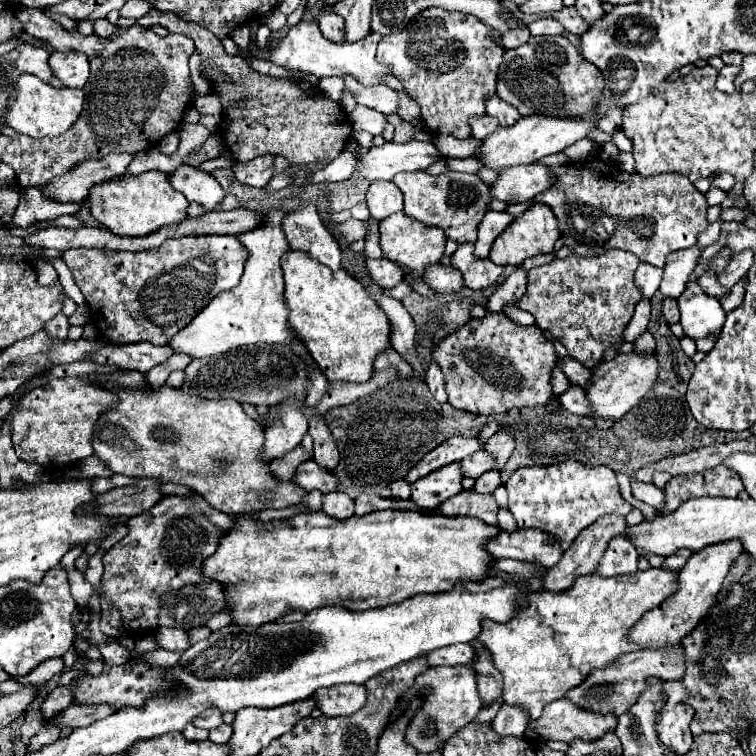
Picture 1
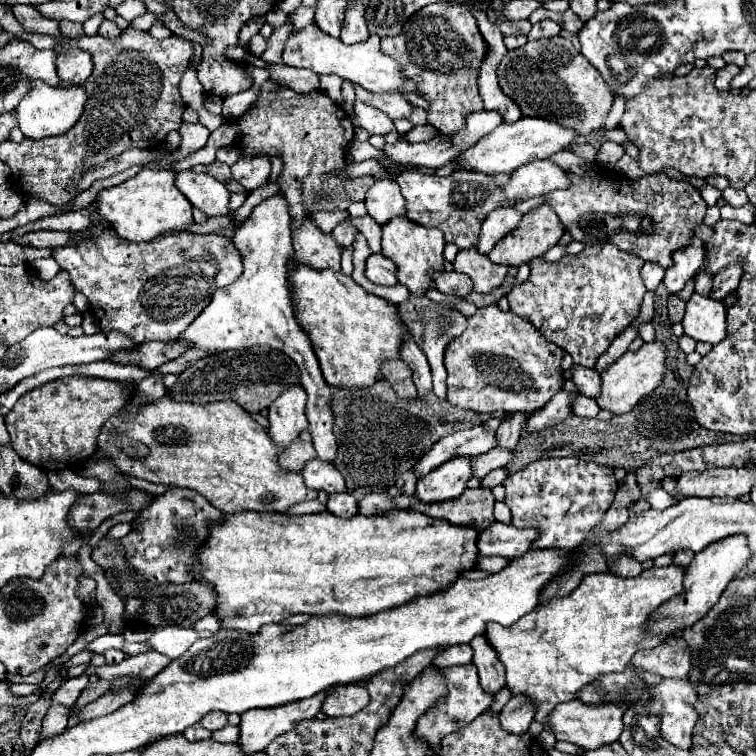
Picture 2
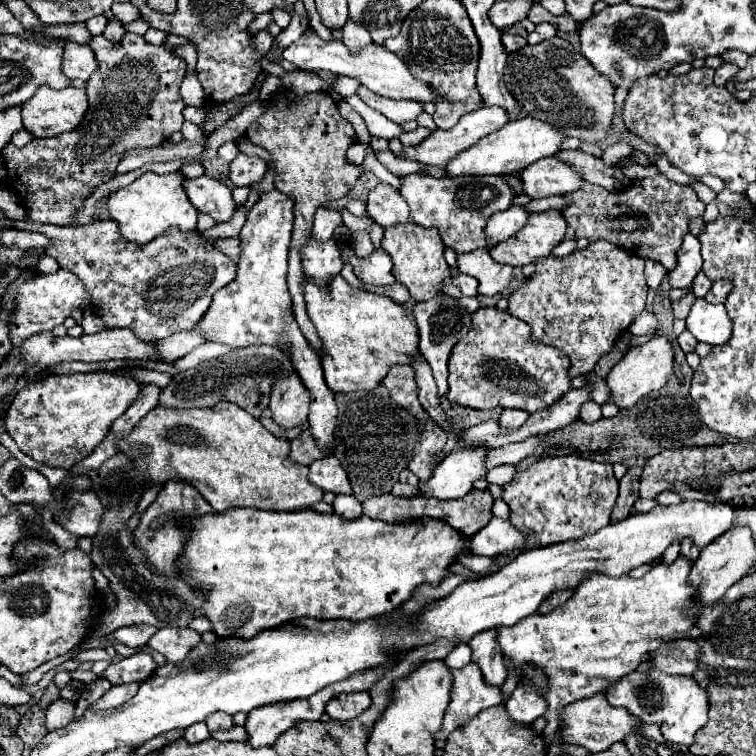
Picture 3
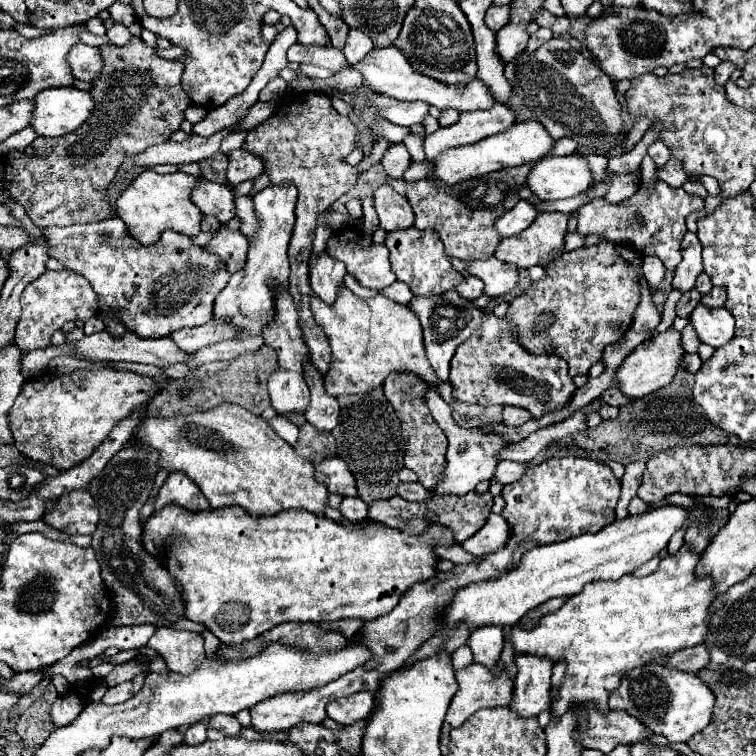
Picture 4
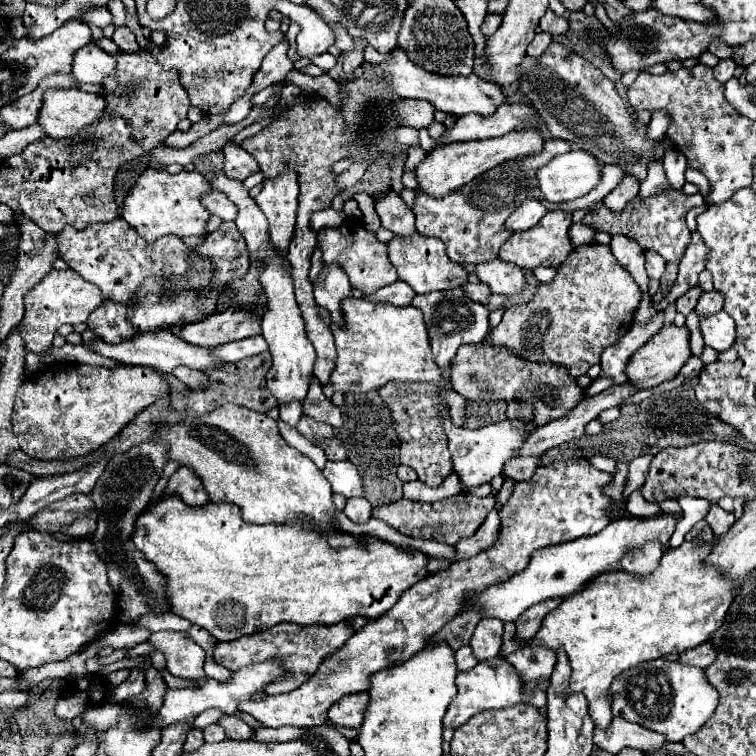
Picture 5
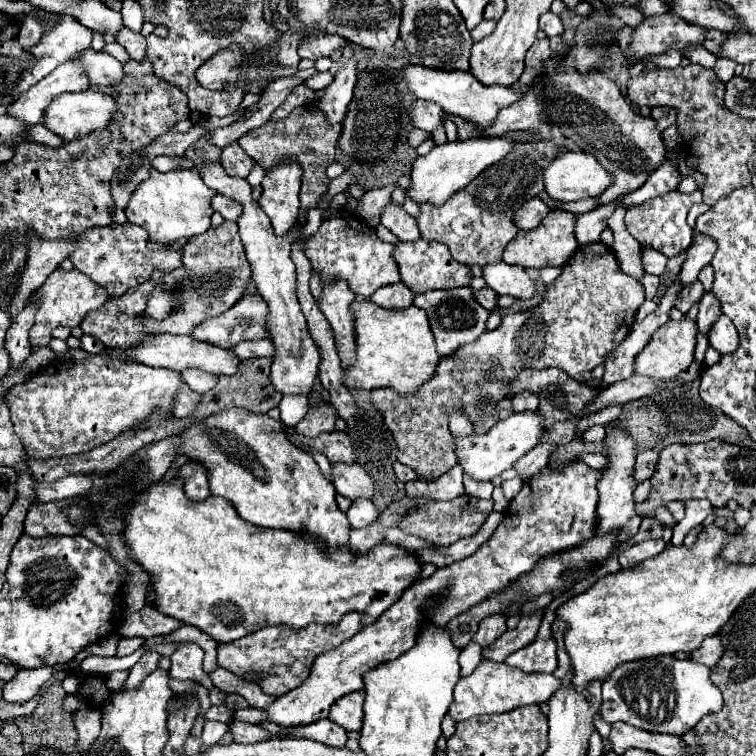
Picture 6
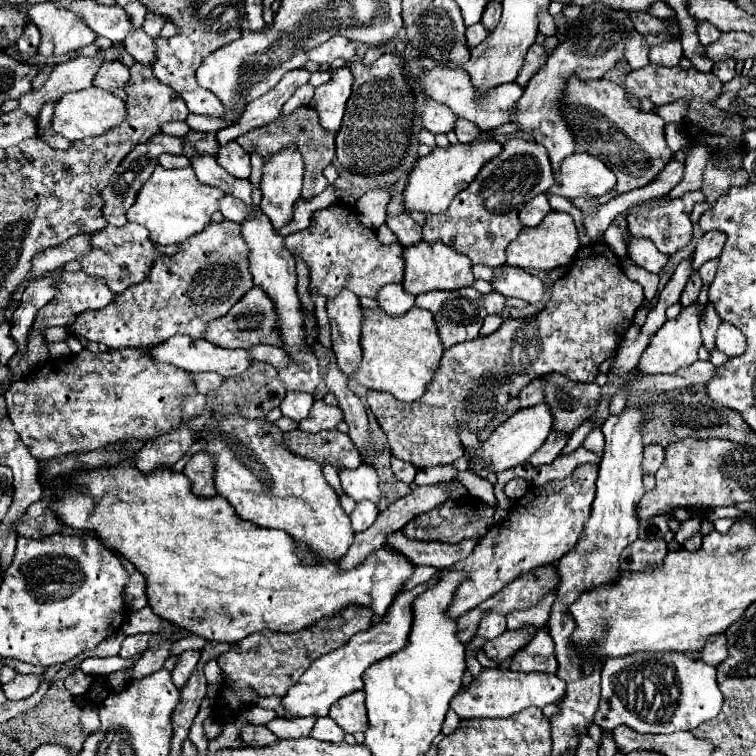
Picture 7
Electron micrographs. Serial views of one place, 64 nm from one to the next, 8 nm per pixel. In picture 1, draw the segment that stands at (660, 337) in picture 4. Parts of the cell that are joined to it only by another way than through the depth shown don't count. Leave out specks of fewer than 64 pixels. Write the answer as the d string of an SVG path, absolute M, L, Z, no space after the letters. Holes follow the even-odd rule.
M634 352L630 354L618 354L614 360L604 362L596 366L590 378L588 386L588 402L592 410L592 418L604 418L604 420L620 420L630 408L634 408L640 398L650 390L658 374L658 362L654 356L638 356Z

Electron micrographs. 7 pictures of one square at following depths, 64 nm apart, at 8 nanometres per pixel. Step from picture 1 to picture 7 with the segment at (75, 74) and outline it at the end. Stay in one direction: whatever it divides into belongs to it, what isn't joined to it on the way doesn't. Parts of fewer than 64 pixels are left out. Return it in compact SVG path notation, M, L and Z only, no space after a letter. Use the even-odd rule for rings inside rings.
M104 60L94 76L94 86L102 88L102 90L114 90L114 88L122 88L130 78L130 72L124 64L120 64L118 60Z

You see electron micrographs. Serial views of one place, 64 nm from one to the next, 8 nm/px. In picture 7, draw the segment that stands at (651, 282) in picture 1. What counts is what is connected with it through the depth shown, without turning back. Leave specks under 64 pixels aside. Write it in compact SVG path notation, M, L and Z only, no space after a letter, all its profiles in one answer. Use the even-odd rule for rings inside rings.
M632 238L628 252L637 265L654 274L659 274L668 262L668 256L664 256L650 240L644 238Z

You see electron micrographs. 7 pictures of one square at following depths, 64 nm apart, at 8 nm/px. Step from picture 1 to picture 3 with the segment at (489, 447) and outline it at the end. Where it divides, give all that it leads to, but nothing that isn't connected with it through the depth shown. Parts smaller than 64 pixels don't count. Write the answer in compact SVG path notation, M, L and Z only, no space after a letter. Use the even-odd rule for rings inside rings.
M504 410L498 424L504 432L510 432L510 430L518 430L520 424L524 424L528 420L528 412L524 410Z

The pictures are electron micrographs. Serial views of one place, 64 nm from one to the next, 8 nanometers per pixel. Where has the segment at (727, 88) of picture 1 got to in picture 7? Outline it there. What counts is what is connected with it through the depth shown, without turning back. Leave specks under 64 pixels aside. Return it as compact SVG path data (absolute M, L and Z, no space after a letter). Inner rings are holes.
M724 60L724 62L716 62L712 72L722 80L722 82L730 82L734 78L734 68L736 68L736 60Z

